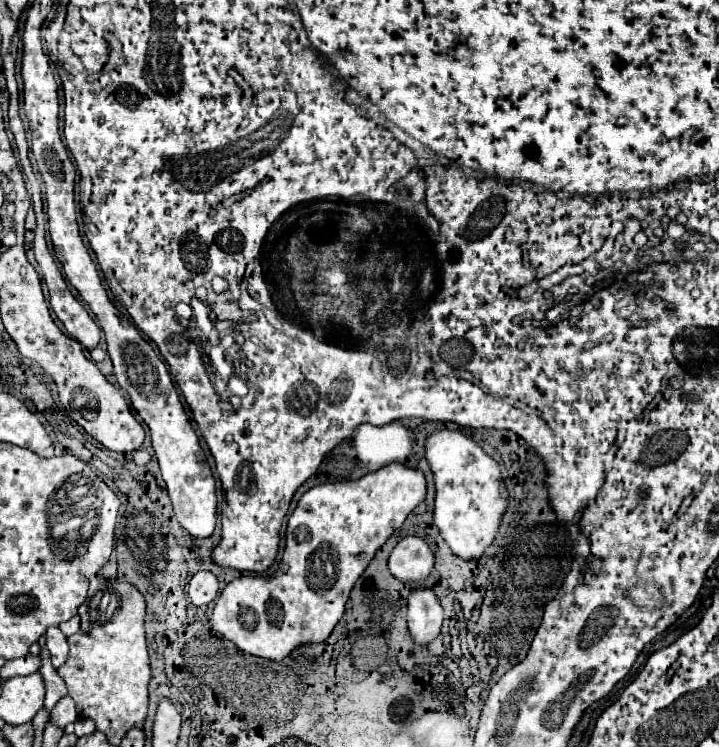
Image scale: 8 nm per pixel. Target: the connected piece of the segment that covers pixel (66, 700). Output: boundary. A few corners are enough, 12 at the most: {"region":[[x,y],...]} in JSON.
{"region":[[67,695],[53,707],[49,723],[63,729],[77,721],[75,703]]}

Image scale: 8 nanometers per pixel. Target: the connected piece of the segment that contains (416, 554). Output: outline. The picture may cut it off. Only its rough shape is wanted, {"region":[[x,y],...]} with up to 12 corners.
{"region":[[419,537],[401,539],[389,557],[391,575],[425,583],[433,553]]}

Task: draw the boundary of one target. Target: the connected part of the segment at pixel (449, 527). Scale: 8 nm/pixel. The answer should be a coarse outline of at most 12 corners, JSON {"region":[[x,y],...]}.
{"region":[[459,431],[425,441],[435,525],[479,561],[507,511],[497,461]]}

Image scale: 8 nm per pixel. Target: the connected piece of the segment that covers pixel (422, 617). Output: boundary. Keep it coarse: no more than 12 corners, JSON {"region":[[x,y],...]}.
{"region":[[431,589],[409,595],[407,627],[417,645],[441,633],[443,609]]}

